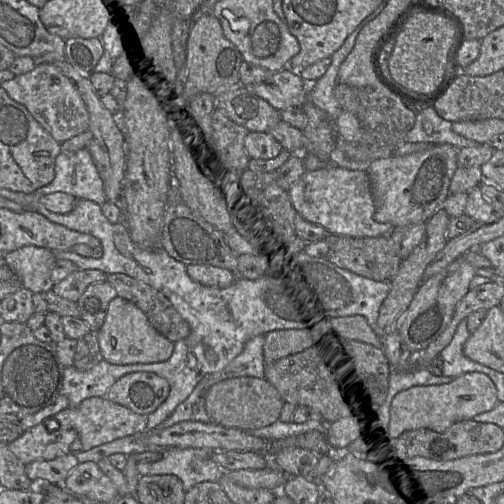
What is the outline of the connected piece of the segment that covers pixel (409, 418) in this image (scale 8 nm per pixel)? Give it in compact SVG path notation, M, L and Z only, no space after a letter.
M479 372L466 373L447 384L412 387L392 400L384 435L394 438L405 431L423 428L443 432L458 421L473 420L474 416L492 410L498 402L495 384L489 376Z

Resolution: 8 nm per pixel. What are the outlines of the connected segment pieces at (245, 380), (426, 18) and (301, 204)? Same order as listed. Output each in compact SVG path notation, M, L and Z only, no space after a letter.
M241 376L214 384L206 396L206 411L214 423L252 431L279 420L284 403L277 389L266 378Z
M420 11L413 13L399 33L388 61L390 77L411 92L430 95L437 92L445 80L448 55L457 38L454 24L447 18Z
M328 165L306 171L287 192L295 211L307 221L325 228L329 234L354 238L387 236L393 228L374 218L376 205L366 171Z

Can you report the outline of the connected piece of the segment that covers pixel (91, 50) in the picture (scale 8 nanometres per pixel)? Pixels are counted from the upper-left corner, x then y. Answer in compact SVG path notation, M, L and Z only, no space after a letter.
M69 38L65 40L65 57L80 72L89 75L94 71L105 50L100 38Z

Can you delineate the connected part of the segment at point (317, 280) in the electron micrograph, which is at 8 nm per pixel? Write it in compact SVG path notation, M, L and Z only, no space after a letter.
M87 147L76 152L61 152L55 160L53 181L27 194L41 197L53 192L73 195L78 199L75 207L67 213L55 213L46 209L37 198L29 210L69 229L95 236L103 249L99 258L81 256L73 251L53 251L56 260L70 260L78 269L97 269L106 274L122 273L140 280L163 293L190 326L189 335L174 342L171 357L163 362L118 365L103 359L86 371L65 367L62 390L70 408L78 406L87 398L106 397L110 387L126 374L152 372L165 378L170 385L167 399L146 416L146 430L154 430L188 398L204 375L224 369L238 356L245 344L257 335L359 315L366 319L381 339L377 320L381 304L390 291L388 282L378 282L344 270L328 260L304 256L283 268L269 268L259 278L239 276L230 286L218 288L193 280L187 273L187 265L172 258L163 249L147 250L139 247L130 237L124 222L112 223L103 214L101 204L108 200L104 180Z

